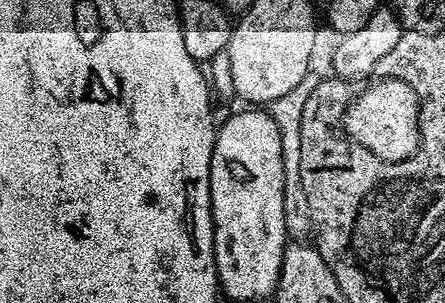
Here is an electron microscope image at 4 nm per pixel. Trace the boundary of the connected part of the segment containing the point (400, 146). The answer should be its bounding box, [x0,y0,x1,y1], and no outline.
[341,77,420,161]

